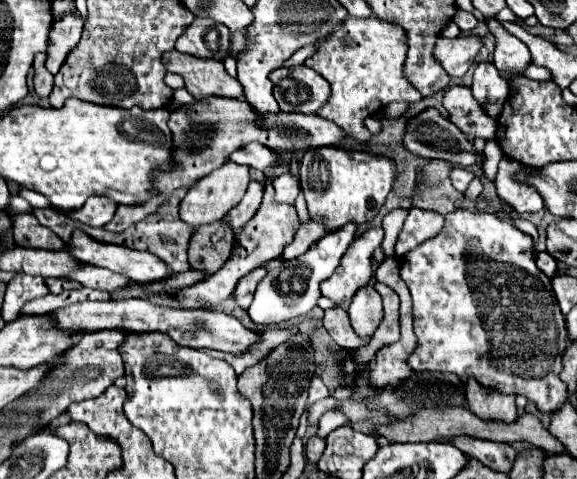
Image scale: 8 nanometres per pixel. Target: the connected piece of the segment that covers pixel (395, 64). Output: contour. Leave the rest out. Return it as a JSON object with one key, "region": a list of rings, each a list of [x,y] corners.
{"region":[[[347,16],[329,36],[317,40],[315,46],[315,54],[303,64],[321,74],[331,86],[331,96],[317,110],[317,116],[333,120],[347,138],[367,144],[371,140],[371,132],[363,128],[363,120],[367,116],[373,116],[391,102],[421,100],[419,92],[415,92],[415,88],[403,80],[403,60],[407,46],[403,44],[403,32],[399,32],[395,24],[387,24],[377,16]]]}

